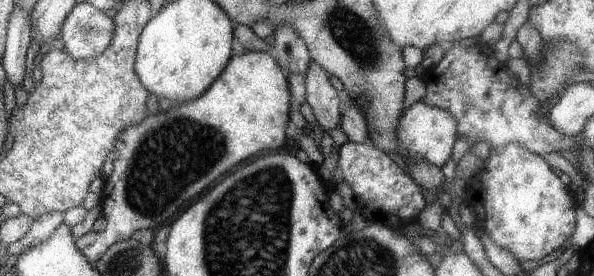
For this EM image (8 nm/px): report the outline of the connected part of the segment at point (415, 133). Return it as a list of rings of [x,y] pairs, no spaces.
[[[416,102],[404,111],[398,128],[395,130],[396,140],[400,142],[398,153],[407,161],[424,160],[438,168],[442,168],[451,158],[453,147],[457,141],[457,123],[450,112],[442,108],[428,106],[424,102]]]

